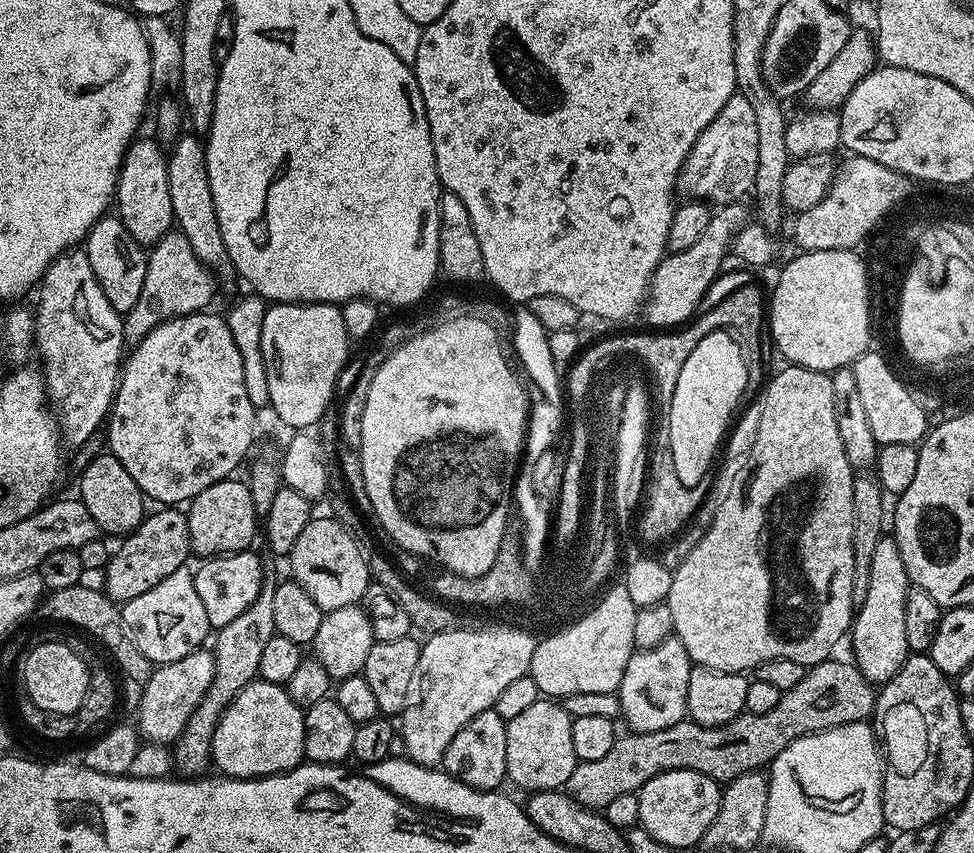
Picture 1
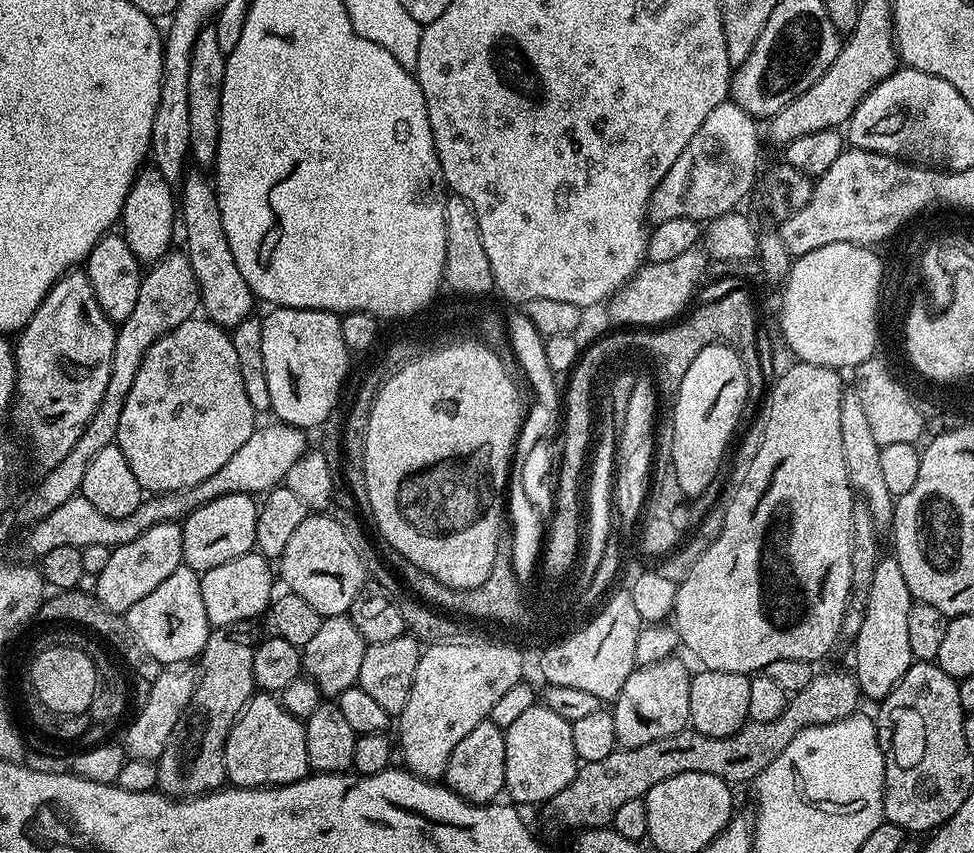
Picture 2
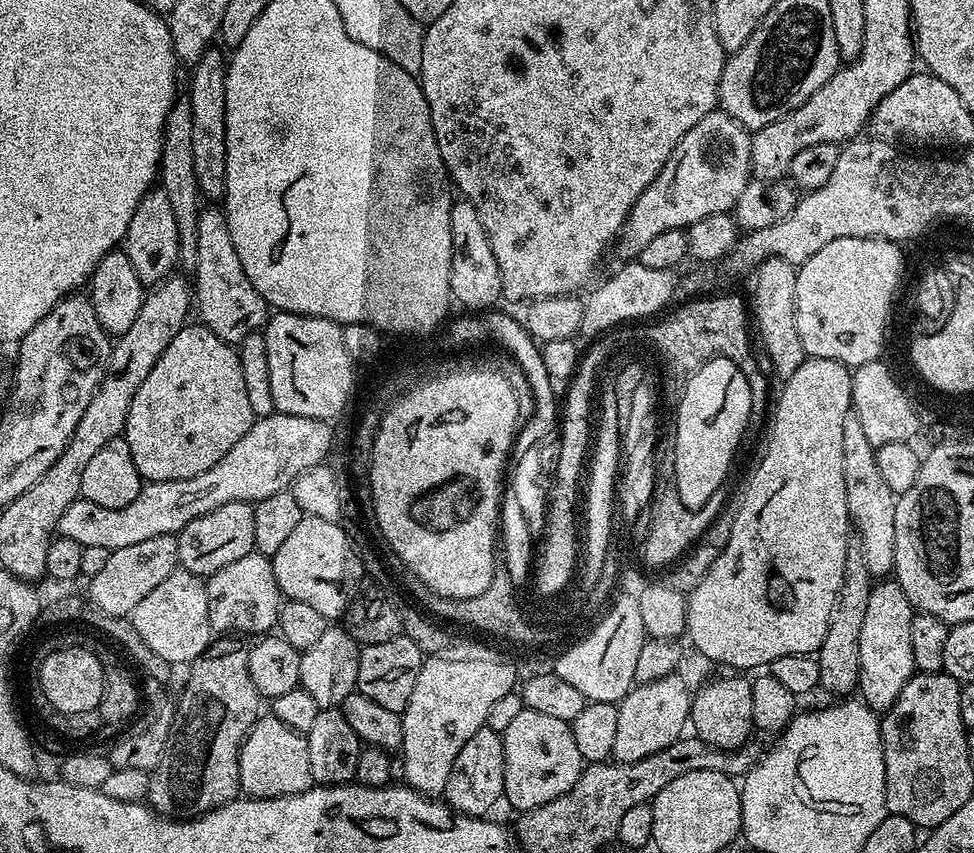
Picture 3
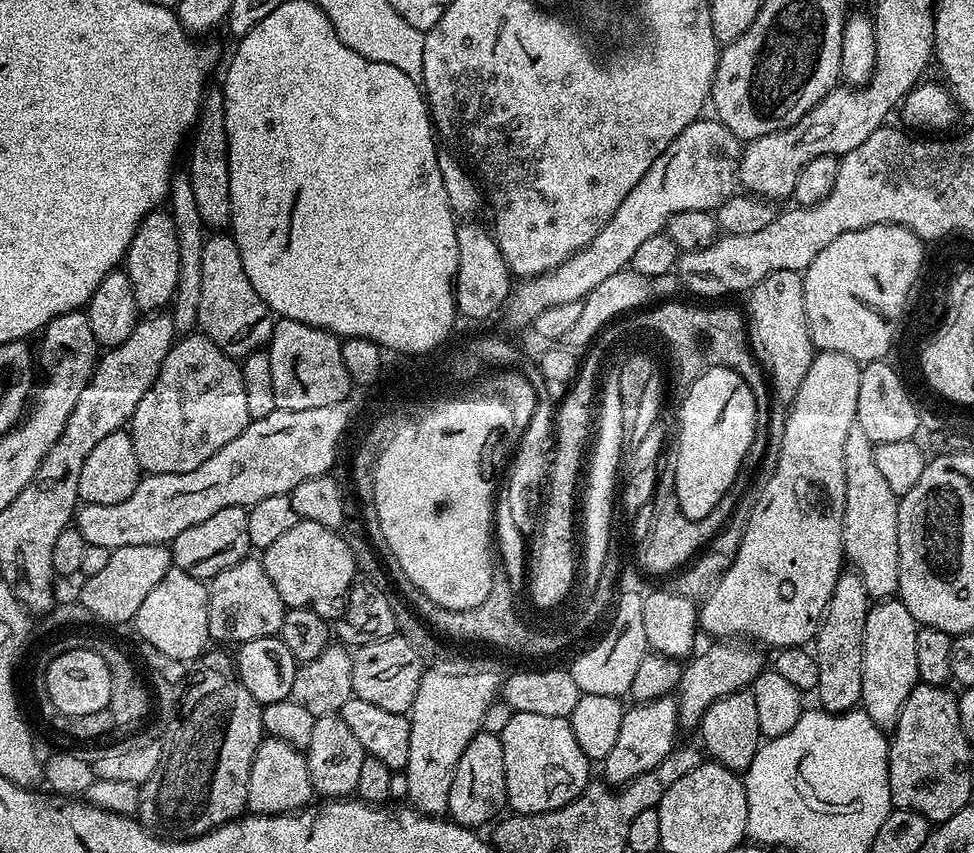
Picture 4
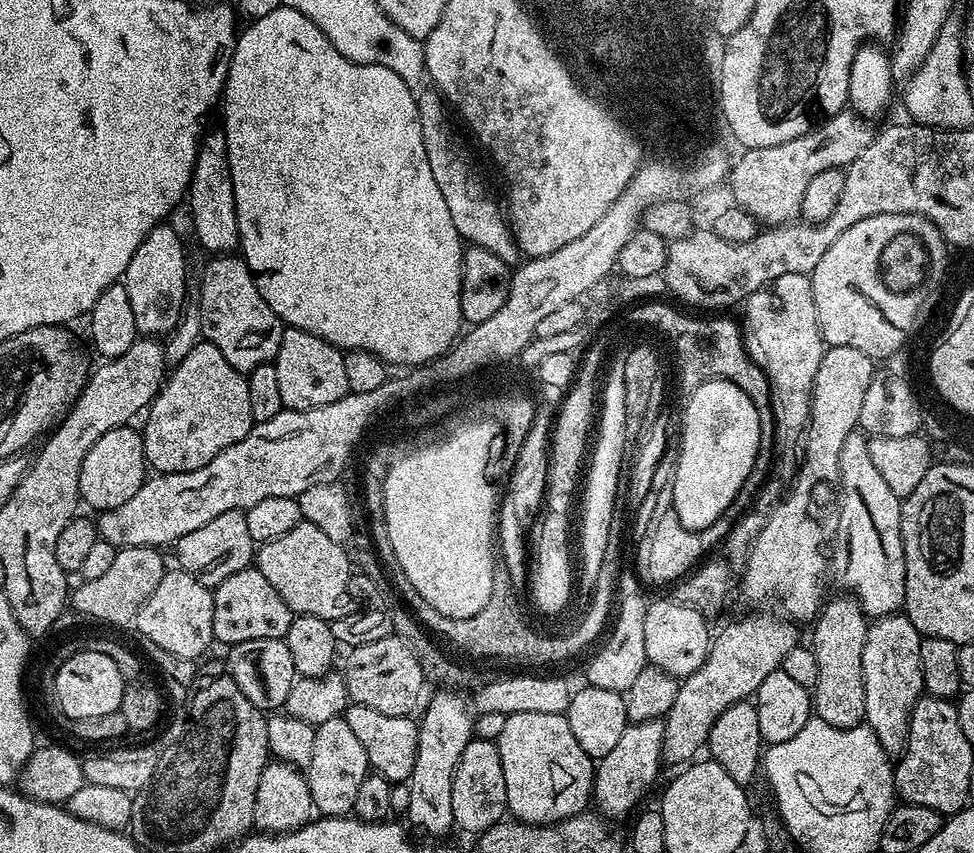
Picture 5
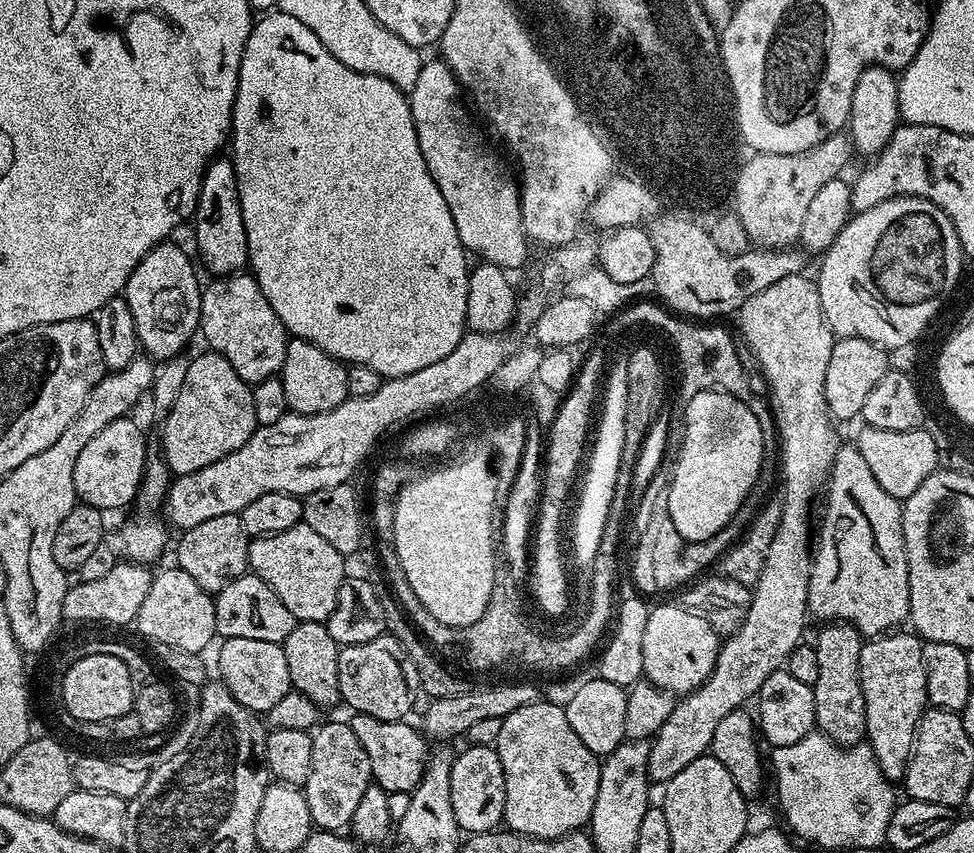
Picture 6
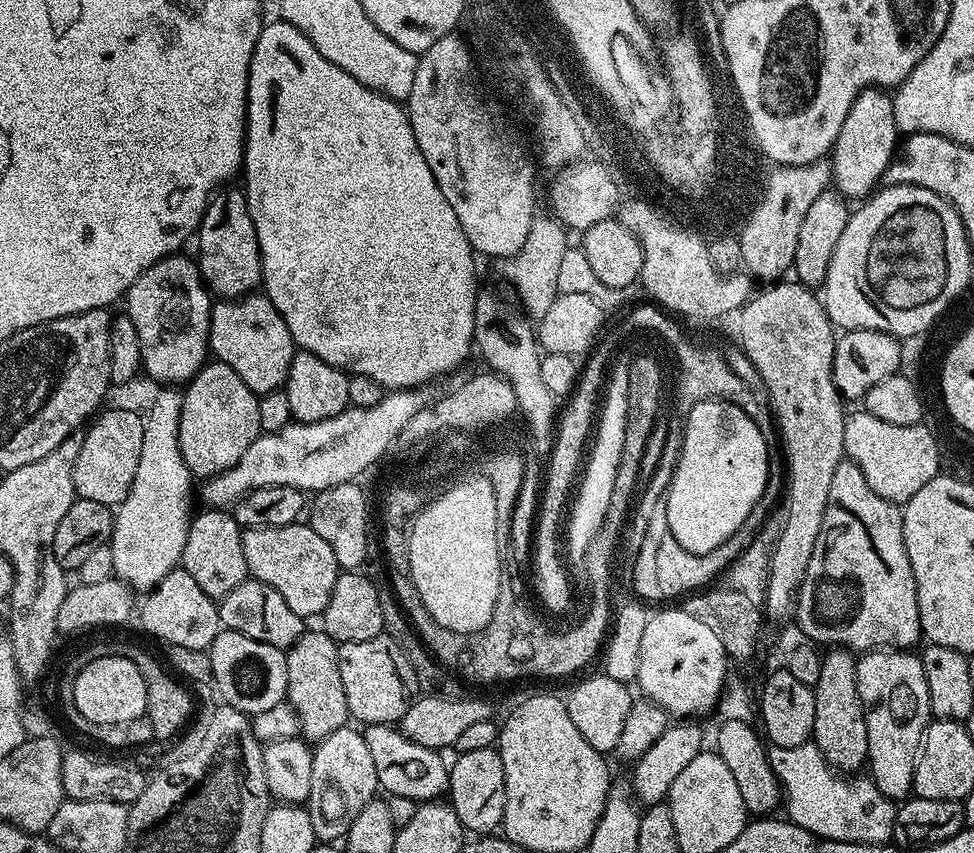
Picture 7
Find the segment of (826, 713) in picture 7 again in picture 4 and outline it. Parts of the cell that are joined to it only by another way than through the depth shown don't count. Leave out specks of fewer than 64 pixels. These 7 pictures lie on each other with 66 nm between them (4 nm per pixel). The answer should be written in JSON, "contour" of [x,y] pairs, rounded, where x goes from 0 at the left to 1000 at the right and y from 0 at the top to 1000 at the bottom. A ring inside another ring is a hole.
{"contour":[[[863,669],[860,682],[856,682],[856,696],[852,696],[852,706],[848,706],[848,715],[842,723],[836,751],[836,768],[840,776],[840,804],[836,816],[842,819],[841,829],[847,835],[874,835],[883,825],[885,753],[892,712],[889,682],[885,682],[882,669]]]}

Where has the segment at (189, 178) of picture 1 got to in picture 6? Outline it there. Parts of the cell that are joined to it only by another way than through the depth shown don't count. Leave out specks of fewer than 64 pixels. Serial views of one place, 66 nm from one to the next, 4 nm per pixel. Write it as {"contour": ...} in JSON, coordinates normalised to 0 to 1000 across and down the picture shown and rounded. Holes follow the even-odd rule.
{"contour":[[[243,321],[241,324],[223,324],[215,327],[208,334],[205,343],[205,382],[204,393],[209,393],[209,399],[217,411],[223,413],[240,434],[244,434],[244,443],[261,451],[273,443],[284,440],[292,428],[294,410],[296,409],[297,392],[290,382],[290,373],[277,363],[277,354],[273,354],[273,345],[265,335],[263,325],[258,321]]]}

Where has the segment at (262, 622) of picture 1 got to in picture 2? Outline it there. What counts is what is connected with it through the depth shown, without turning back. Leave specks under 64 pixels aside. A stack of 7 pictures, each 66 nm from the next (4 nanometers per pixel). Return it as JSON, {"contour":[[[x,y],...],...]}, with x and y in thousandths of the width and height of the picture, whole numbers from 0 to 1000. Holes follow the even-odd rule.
{"contour":[[[249,727],[236,734],[218,736],[208,764],[203,770],[203,796],[201,808],[187,837],[183,842],[183,851],[179,851],[179,860],[175,860],[175,870],[170,870],[170,879],[166,879],[163,891],[159,892],[162,903],[160,924],[169,933],[178,936],[196,936],[207,933],[211,928],[221,928],[231,918],[230,909],[230,868],[236,860],[240,846],[245,842],[253,823],[264,810],[261,792],[261,769],[263,758],[269,750],[266,730]]]}

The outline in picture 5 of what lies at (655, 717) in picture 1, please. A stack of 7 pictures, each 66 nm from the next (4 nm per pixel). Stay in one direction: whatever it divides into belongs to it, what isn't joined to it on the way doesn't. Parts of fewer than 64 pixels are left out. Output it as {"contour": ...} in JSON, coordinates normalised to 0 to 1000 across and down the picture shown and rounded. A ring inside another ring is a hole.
{"contour":[[[681,843],[646,848],[645,853],[639,856],[639,865],[631,872],[630,879],[611,892],[608,931],[611,946],[621,958],[648,958],[658,946],[657,937],[668,926],[674,909],[677,907],[678,900],[680,902],[681,864]]]}

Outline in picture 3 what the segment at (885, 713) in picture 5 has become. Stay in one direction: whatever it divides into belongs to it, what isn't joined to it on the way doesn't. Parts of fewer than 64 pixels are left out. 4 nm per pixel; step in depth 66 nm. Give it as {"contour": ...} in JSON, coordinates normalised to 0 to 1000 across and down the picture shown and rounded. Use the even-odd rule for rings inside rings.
{"contour":[[[908,678],[896,683],[893,706],[889,709],[889,725],[885,729],[883,749],[883,800],[882,819],[896,835],[907,837],[926,814],[926,804],[940,788],[938,766],[934,754],[934,729],[938,721],[930,692],[919,678]]]}

